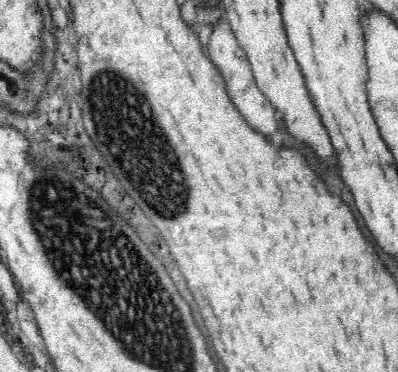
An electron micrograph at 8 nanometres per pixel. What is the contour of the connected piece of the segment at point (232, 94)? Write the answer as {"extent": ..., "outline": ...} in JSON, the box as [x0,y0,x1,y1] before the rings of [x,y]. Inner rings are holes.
{"extent":[205,20,279,139],"outline":[[[219,20],[207,42],[205,50],[205,54],[210,59],[211,64],[214,64],[214,68],[221,75],[222,86],[225,86],[226,96],[233,103],[238,114],[245,118],[248,126],[253,127],[253,130],[262,134],[262,138],[269,136],[269,139],[271,139],[272,134],[279,127],[276,112],[273,106],[266,102],[265,95],[258,90],[257,83],[254,82],[253,71],[250,70],[250,65],[246,62],[245,51],[239,46],[229,23]]]}

